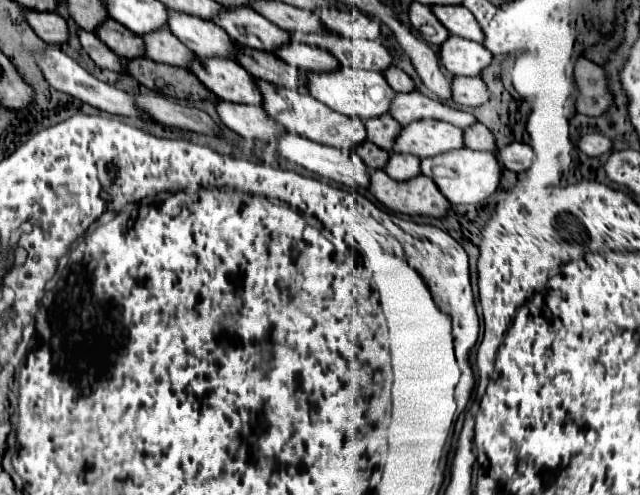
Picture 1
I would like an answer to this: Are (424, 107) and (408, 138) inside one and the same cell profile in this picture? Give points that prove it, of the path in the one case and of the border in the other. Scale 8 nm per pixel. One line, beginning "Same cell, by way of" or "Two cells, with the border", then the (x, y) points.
Two cells, with the border (402, 125), (408, 125), (419, 119), (429, 118), (446, 121), (463, 130)

